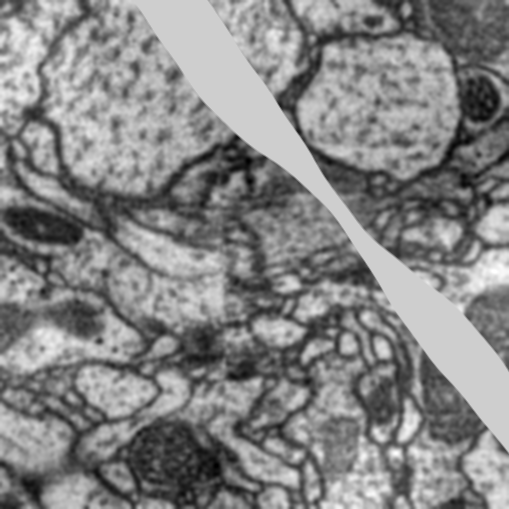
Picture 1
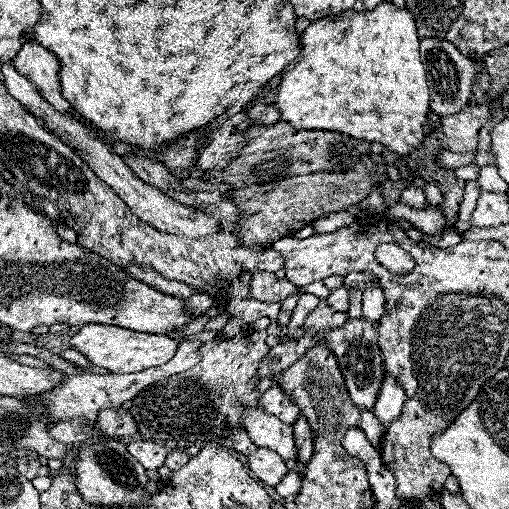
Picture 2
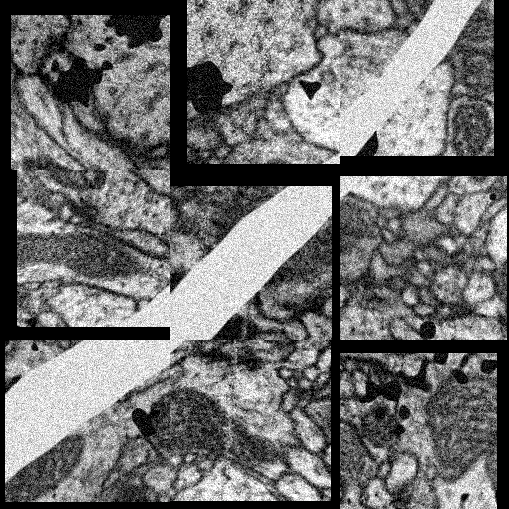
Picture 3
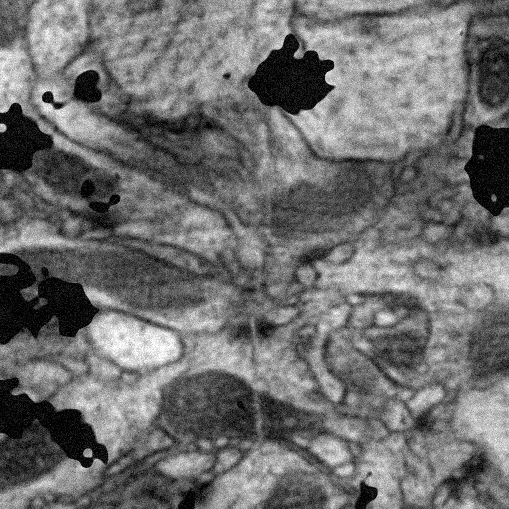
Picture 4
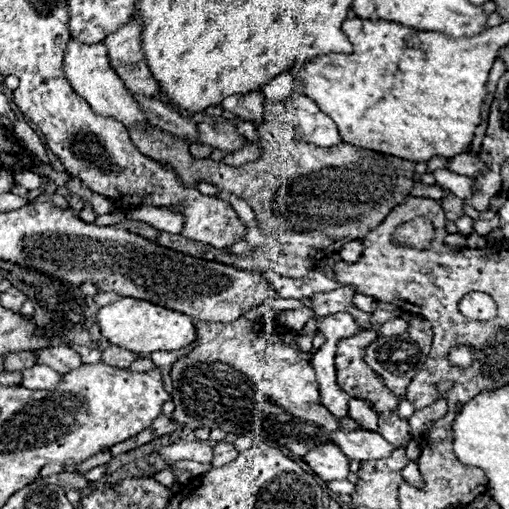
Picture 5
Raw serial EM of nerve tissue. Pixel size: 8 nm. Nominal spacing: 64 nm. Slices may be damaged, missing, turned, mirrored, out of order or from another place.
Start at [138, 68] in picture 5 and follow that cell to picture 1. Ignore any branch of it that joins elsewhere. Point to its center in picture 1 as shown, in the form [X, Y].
[41, 138]

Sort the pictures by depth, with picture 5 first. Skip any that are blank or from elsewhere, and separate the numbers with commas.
5, 4, 3, 2, 1

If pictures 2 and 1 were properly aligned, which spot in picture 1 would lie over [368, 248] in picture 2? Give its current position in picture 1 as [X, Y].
[366, 293]

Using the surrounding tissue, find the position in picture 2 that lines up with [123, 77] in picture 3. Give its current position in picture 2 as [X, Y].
[95, 61]

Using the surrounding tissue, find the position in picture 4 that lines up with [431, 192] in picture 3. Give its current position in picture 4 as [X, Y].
[448, 128]

